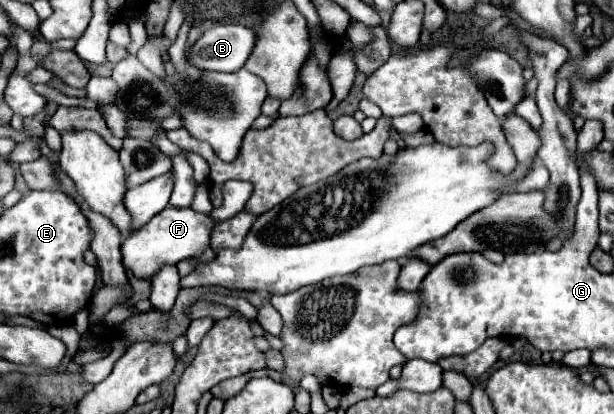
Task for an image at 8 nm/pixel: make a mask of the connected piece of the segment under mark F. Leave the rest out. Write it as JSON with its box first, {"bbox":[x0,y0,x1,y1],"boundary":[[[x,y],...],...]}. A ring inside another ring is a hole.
{"bbox":[122,207,216,277],"boundary":[[[166,207],[154,219],[150,219],[144,227],[132,233],[122,243],[124,267],[134,273],[134,277],[154,275],[164,265],[176,265],[182,259],[200,257],[204,249],[210,247],[210,233],[216,227],[216,221],[210,215],[196,213],[192,209],[174,209]]]}

